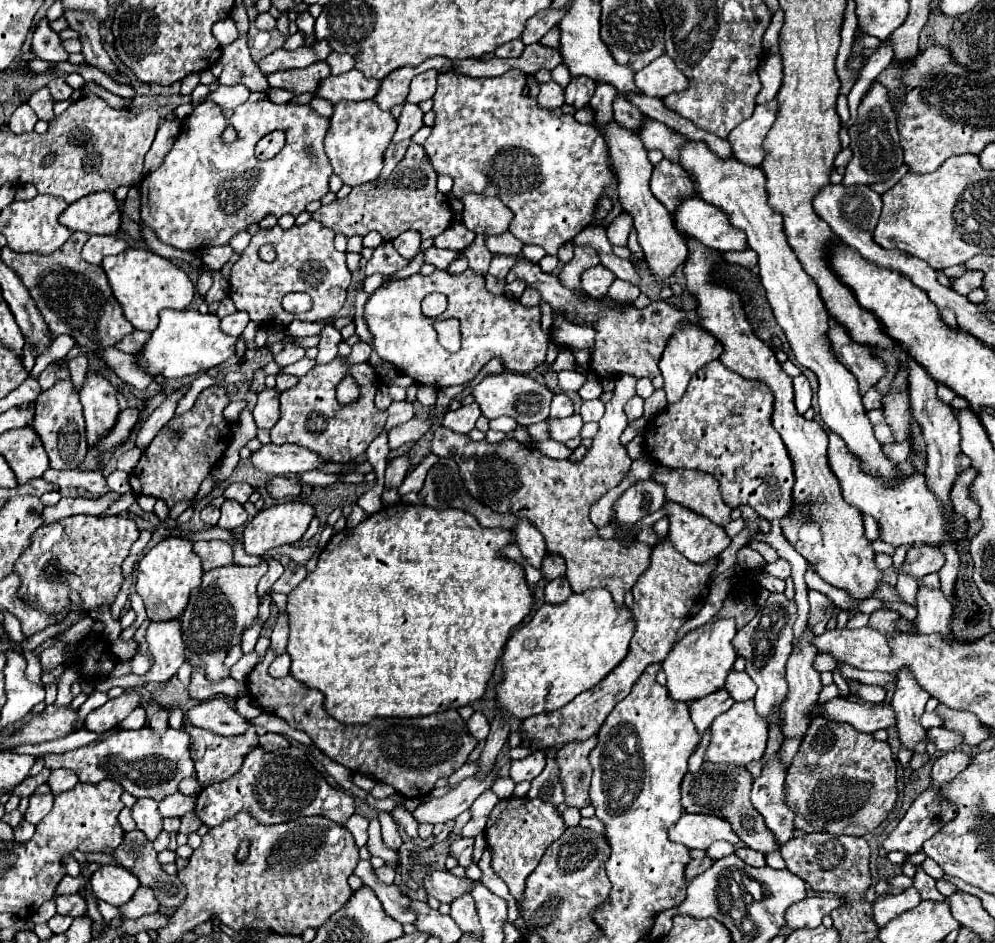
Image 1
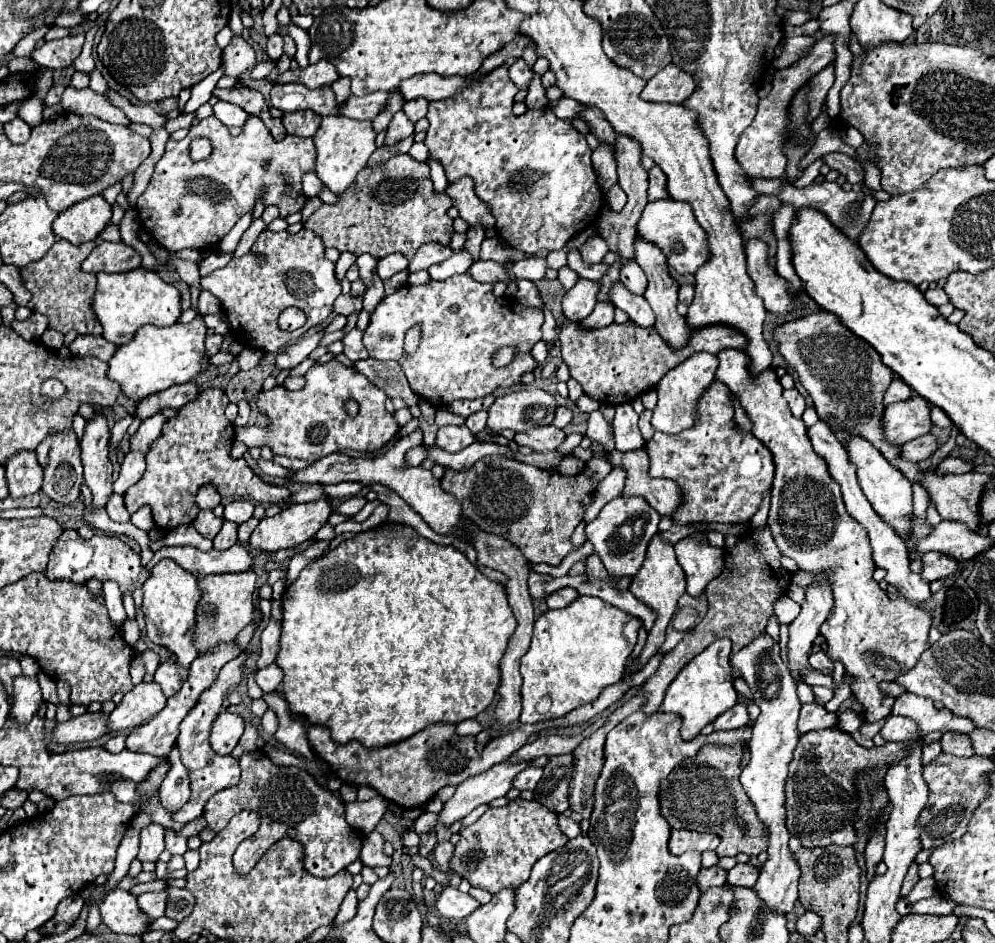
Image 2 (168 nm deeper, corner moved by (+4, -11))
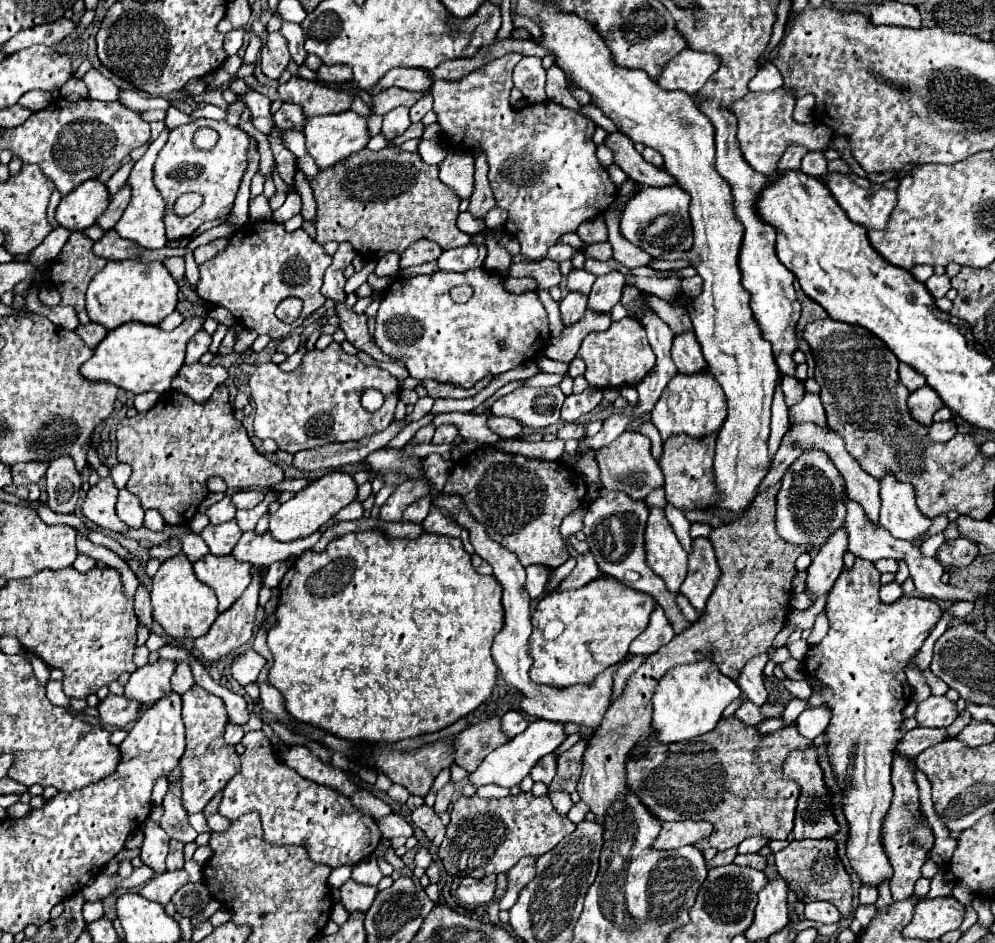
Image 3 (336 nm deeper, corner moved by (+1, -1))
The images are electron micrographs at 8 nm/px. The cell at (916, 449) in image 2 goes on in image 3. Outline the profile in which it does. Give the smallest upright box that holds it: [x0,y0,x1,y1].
[928,420,956,442]

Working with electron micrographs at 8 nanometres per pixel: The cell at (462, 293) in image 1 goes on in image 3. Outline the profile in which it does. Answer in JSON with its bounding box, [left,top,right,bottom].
[376,268,550,388]

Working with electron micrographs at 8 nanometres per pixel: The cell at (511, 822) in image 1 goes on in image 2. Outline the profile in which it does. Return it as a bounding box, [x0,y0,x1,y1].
[451,798,569,894]

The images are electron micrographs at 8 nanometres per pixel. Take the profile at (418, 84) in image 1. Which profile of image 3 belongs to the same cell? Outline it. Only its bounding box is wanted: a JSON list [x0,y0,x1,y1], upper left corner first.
[410,94,432,122]

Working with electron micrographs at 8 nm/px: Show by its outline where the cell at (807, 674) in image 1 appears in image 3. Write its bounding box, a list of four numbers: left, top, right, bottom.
[808,528,848,598]

